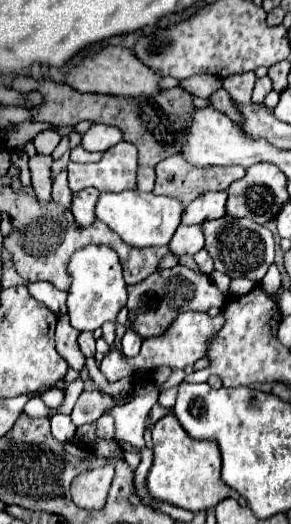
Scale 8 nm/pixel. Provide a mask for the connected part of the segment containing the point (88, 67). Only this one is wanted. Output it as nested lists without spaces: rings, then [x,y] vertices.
[[[105,47],[103,51],[95,53],[93,57],[85,59],[79,67],[69,71],[67,83],[83,93],[107,93],[107,95],[121,95],[121,97],[141,97],[141,95],[159,95],[163,75],[157,75],[151,67],[145,67],[145,63],[139,63],[139,59],[133,55],[131,49],[125,47]]]

